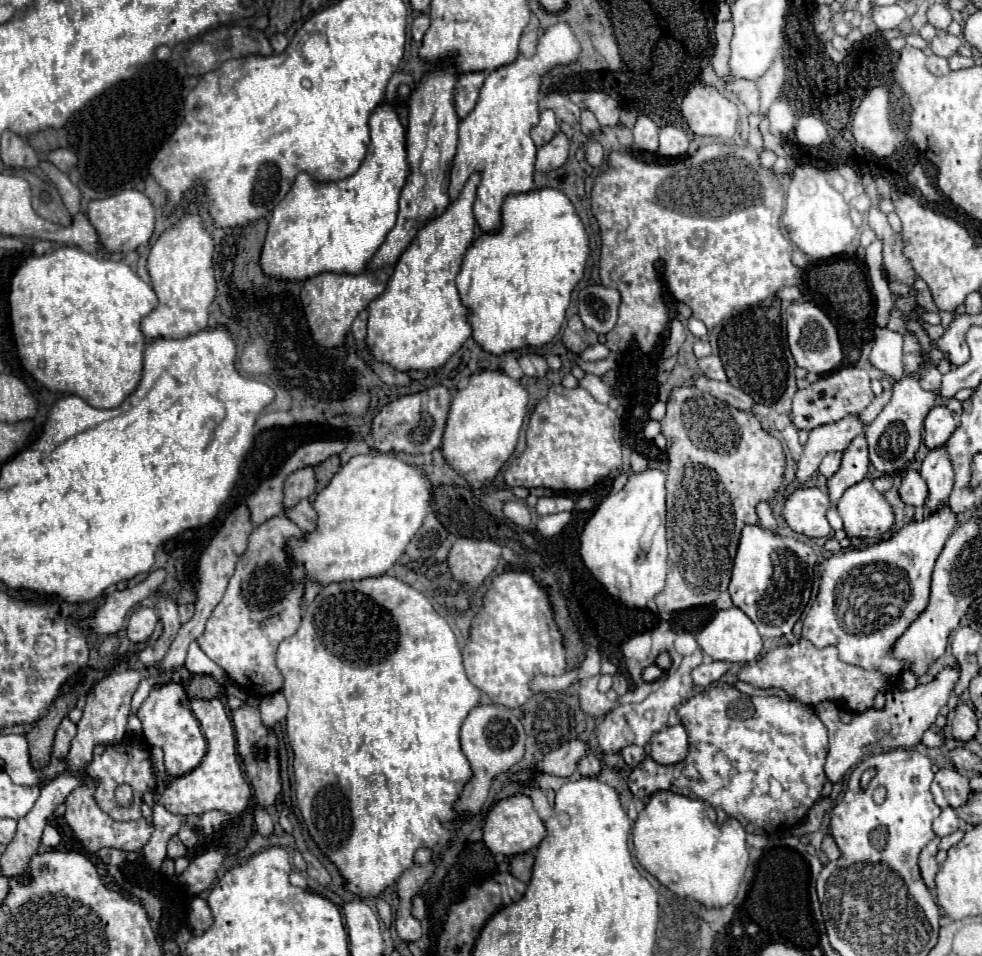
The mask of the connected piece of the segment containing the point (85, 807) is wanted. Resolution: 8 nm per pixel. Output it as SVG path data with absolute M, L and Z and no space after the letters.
M90 780L90 782L82 784L80 788L76 788L66 798L64 818L70 824L74 838L90 854L98 852L100 848L118 848L118 850L138 850L138 848L142 848L152 836L152 826L148 826L144 818L140 818L138 822L116 822L110 814L106 814L98 808L98 804L94 802L94 796L92 796L92 788L94 788L94 782Z

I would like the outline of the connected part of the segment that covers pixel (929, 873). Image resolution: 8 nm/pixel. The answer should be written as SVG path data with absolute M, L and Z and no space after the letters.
M932 838L920 852L918 856L918 866L920 866L920 874L922 874L922 880L924 884L928 886L928 890L934 894L936 886L934 886L934 878L936 878L936 872L938 872L938 864L936 864L936 852L938 852L938 844L940 844L940 838Z

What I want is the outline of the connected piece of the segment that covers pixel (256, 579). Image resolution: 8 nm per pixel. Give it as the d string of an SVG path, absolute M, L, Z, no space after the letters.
M284 514L274 516L252 530L248 548L236 562L226 594L208 618L204 634L198 638L200 648L228 672L246 694L256 698L282 688L282 674L276 666L276 648L300 626L300 600L306 586L306 574L282 548L292 536L300 538L302 530Z

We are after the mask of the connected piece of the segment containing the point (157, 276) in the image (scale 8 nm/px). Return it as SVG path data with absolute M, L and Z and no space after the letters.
M194 204L188 208L188 214L176 226L166 230L154 242L146 260L146 268L152 280L152 288L158 296L158 306L142 318L140 328L146 340L180 340L208 328L208 306L216 294L212 252L214 240L204 230L198 208Z

